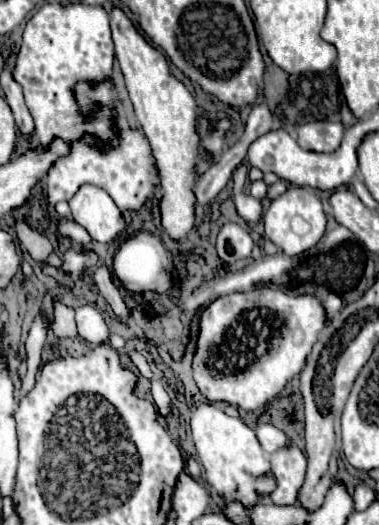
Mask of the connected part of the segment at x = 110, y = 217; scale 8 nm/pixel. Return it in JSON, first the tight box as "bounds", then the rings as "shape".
{"bounds":[69,184,125,242],"shape":[[[85,184],[69,200],[73,220],[81,224],[95,242],[111,242],[123,228],[125,220],[111,196],[91,184]]]}

